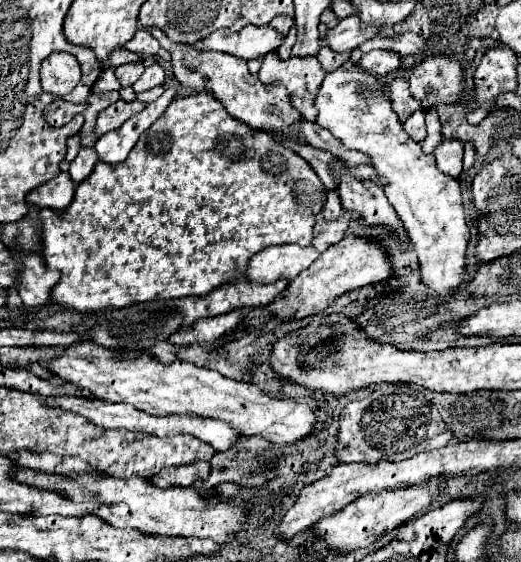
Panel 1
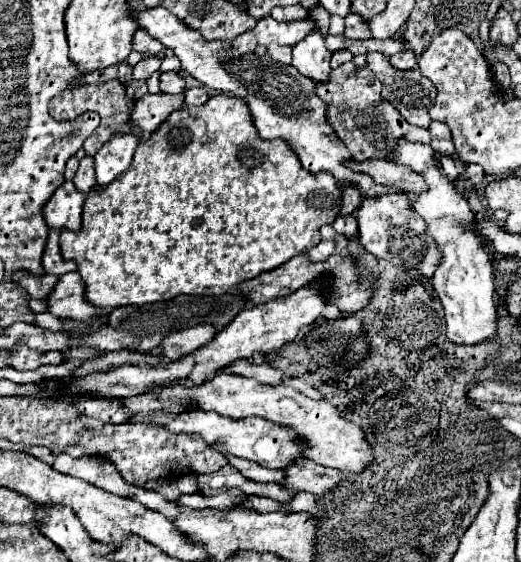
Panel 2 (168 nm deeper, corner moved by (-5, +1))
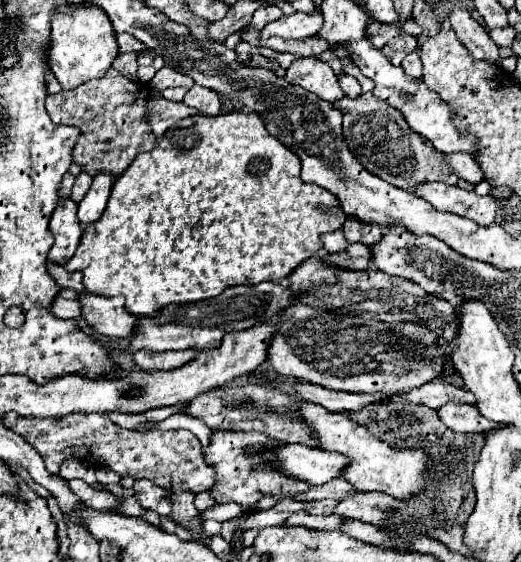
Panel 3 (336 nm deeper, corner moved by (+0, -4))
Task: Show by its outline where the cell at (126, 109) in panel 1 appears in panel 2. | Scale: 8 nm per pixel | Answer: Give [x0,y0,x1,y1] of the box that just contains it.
[132,93,184,133]

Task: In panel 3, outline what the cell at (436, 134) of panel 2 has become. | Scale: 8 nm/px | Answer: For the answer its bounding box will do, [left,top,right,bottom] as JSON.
[443,154,483,184]

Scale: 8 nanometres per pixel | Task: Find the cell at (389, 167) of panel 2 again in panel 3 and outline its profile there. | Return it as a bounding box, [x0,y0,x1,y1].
[413,182,497,226]

